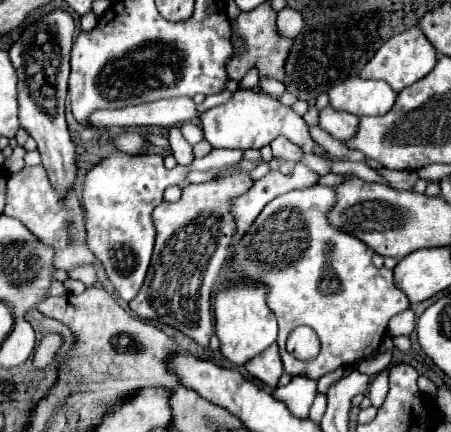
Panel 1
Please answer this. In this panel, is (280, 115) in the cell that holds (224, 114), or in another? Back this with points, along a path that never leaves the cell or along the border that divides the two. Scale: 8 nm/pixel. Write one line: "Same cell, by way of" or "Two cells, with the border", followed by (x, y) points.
Same cell, by way of (253, 117)

